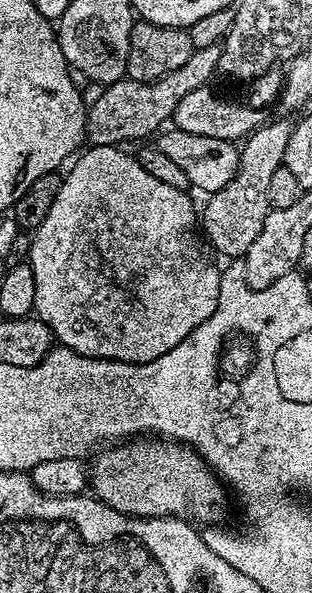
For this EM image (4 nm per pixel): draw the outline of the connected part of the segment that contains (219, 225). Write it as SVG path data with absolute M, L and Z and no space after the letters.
M275 120L272 124L271 121L265 122L256 132L246 137L241 144L237 174L228 184L221 186L221 190L210 193L206 197L207 205L204 208L202 205L202 231L210 247L226 258L246 256L257 234L261 234L261 226L265 226L269 211L269 181L273 179L273 170L283 167L285 148L289 146L293 129L292 121L287 120Z

